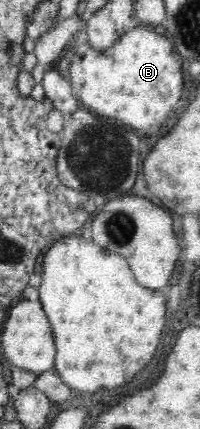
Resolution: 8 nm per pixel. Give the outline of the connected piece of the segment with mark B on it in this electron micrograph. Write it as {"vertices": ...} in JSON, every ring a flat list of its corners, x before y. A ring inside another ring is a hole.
{"vertices":[[147,27,129,28,115,40,114,44,104,50,91,46,85,38,80,40,73,51,68,80,75,99,82,102,84,107,99,116,121,119,123,123,129,123,137,129,147,129,153,123,159,123,161,119,165,119,183,89,181,61,173,51,173,43,167,37]]}

